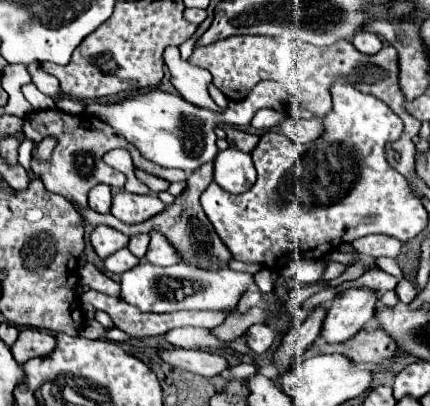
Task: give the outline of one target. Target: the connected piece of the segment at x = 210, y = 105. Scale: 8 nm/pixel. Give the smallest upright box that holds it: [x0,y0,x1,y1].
[163,47,223,113]

